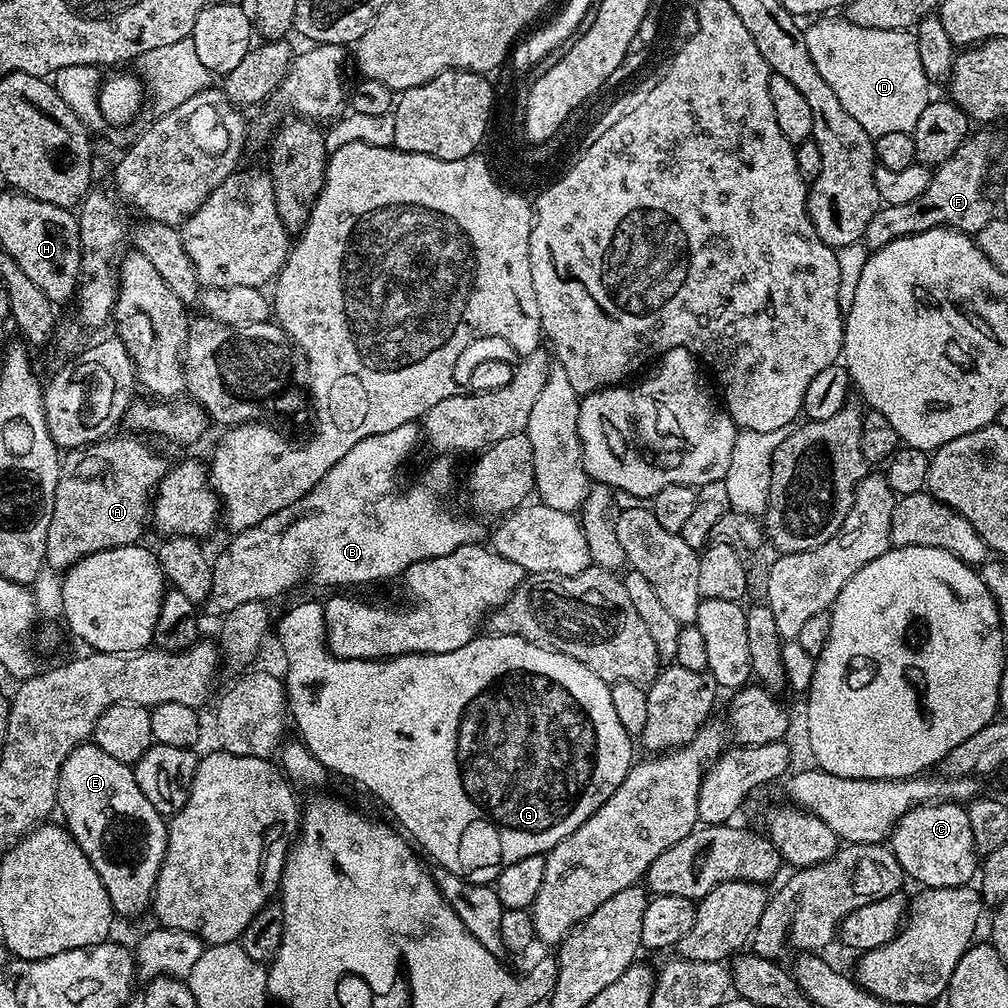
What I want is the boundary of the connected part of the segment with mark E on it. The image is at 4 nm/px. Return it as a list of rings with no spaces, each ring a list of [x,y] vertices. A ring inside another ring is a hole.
[[[82,743],[62,762],[56,807],[59,815],[64,815],[68,831],[98,870],[102,886],[110,894],[113,913],[117,917],[147,913],[168,849],[168,826],[150,798],[142,794],[135,771],[118,758],[110,758],[96,743]]]

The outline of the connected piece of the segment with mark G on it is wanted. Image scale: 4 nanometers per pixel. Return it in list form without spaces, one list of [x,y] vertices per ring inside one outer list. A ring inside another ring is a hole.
[[[312,600],[294,605],[277,624],[275,621],[274,632],[275,628],[284,643],[284,656],[288,659],[287,711],[291,723],[296,723],[300,731],[299,739],[308,747],[310,754],[314,754],[314,758],[318,758],[318,762],[322,762],[329,773],[336,775],[337,772],[361,784],[366,791],[373,792],[392,811],[391,819],[417,845],[420,843],[437,860],[435,863],[439,867],[458,874],[471,884],[491,885],[498,874],[510,866],[510,862],[551,852],[554,846],[558,846],[558,842],[562,842],[562,838],[574,834],[574,830],[578,830],[578,826],[582,826],[586,818],[590,818],[590,814],[594,814],[594,810],[598,810],[598,806],[602,806],[602,802],[606,802],[606,798],[618,790],[634,763],[634,740],[618,720],[611,698],[611,687],[605,680],[598,678],[590,666],[552,648],[543,648],[517,636],[480,634],[476,639],[466,642],[466,646],[446,654],[417,652],[394,656],[390,660],[339,660],[329,652],[324,637],[323,603],[315,604]]]

